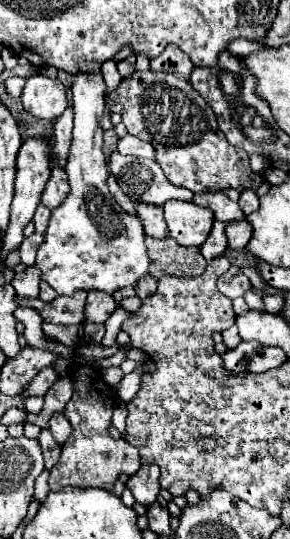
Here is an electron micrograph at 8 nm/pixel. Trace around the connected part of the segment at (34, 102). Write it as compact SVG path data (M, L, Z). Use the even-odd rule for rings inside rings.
M34 74L22 88L22 106L36 118L54 120L66 110L66 88L58 78L50 80L42 74Z

